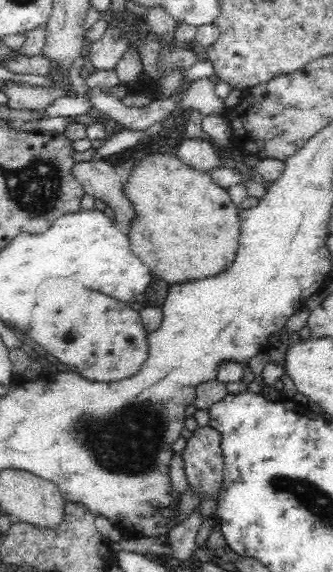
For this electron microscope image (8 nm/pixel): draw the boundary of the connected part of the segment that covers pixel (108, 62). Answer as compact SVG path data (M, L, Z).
M108 26L102 38L91 44L89 59L95 70L114 71L126 50L127 40L123 32L114 26Z

